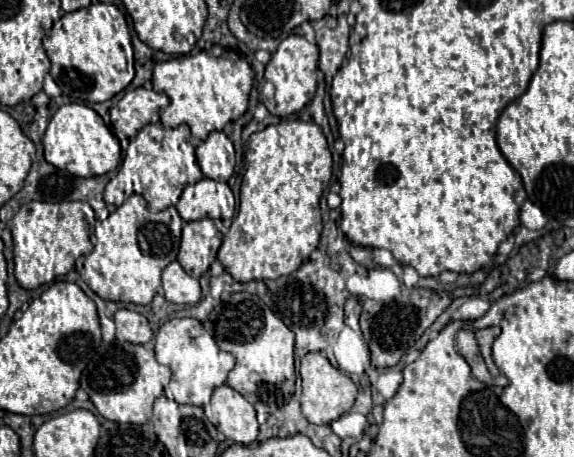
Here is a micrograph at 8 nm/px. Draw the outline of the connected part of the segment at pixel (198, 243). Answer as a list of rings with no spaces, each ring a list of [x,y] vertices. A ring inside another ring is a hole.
[[[212,219],[188,221],[182,229],[182,243],[178,251],[178,263],[188,275],[198,279],[208,271],[210,263],[216,259],[216,251],[222,243],[220,231],[214,227]]]

